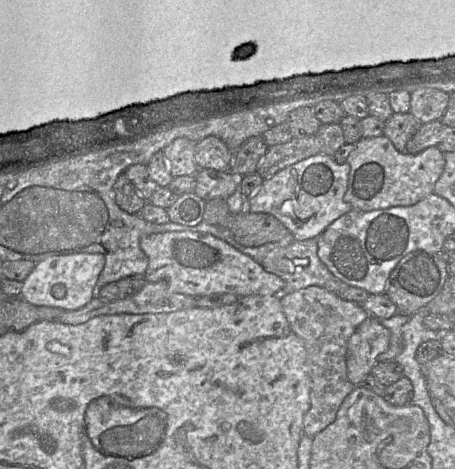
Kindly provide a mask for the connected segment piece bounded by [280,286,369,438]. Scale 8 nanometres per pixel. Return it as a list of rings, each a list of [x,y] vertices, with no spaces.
[[[319,286],[280,295],[292,331],[303,341],[311,380],[310,407],[303,419],[304,435],[313,438],[332,424],[344,399],[354,389],[347,375],[347,344],[357,327],[369,317],[356,302],[343,300]]]

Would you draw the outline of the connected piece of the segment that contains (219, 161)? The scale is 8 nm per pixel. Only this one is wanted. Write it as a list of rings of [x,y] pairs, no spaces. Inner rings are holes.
[[[208,136],[196,142],[194,157],[199,169],[231,171],[233,152],[217,137]]]

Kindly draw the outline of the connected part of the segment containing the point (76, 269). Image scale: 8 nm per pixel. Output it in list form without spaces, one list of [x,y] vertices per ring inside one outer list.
[[[76,253],[51,256],[36,263],[23,281],[21,298],[36,306],[57,307],[64,311],[77,310],[97,294],[96,283],[105,265],[102,253]]]

